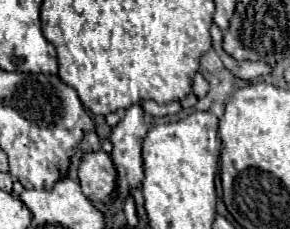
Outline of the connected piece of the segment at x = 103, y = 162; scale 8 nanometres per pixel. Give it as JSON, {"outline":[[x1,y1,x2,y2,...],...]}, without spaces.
{"outline":[[106,151,84,153,78,165,78,181,82,193,90,201,108,201,114,189,114,167]]}

